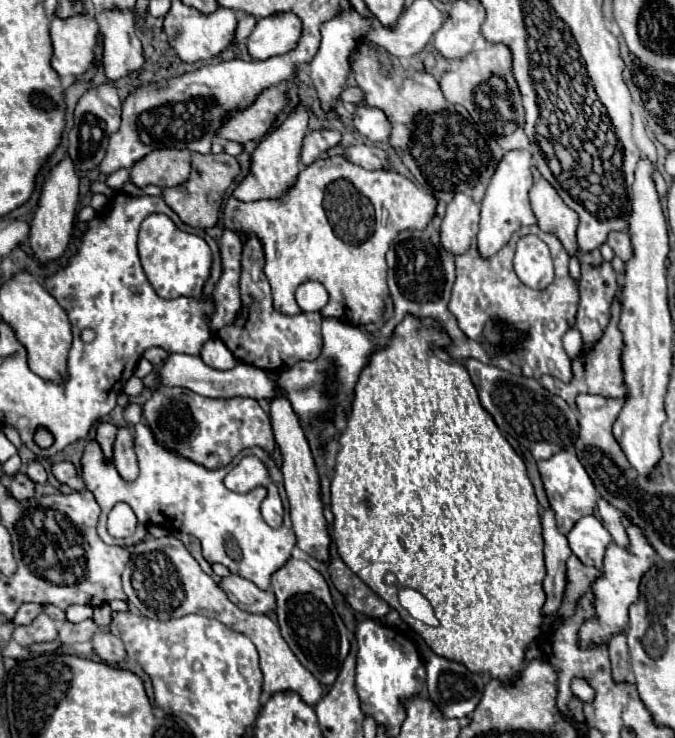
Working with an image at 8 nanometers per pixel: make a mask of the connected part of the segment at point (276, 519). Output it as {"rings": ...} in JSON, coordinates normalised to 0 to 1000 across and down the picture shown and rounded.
{"rings":[[[409,660],[409,675],[403,675],[403,667],[397,667],[390,678],[387,696],[393,707],[403,715],[412,715],[419,707],[421,688]]]}

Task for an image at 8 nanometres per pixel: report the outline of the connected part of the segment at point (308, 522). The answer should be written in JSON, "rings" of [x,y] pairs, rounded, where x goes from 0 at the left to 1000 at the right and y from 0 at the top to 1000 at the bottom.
{"rings":[[[409,531],[406,539],[400,539],[400,566],[403,566],[403,580],[406,580],[406,593],[415,604],[418,612],[418,642],[421,642],[421,659],[430,680],[430,699],[433,699],[433,713],[439,721],[441,740],[468,753],[471,759],[486,759],[486,740],[489,740],[489,726],[483,715],[483,705],[477,699],[477,678],[474,678],[474,650],[468,640],[468,629],[456,604],[456,596],[450,591],[450,583],[444,577],[444,566],[433,556],[430,542]]]}

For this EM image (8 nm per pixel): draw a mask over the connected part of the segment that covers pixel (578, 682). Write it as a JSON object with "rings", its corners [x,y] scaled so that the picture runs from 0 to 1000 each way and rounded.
{"rings":[[[850,919],[847,921],[847,938],[856,949],[862,949],[865,954],[877,954],[880,951],[880,932],[874,930],[874,924],[868,919]]]}

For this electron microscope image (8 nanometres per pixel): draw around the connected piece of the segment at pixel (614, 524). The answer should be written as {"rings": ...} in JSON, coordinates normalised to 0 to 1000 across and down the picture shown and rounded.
{"rings":[[[889,675],[886,678],[886,696],[892,702],[895,715],[907,724],[910,734],[919,737],[919,740],[927,740],[930,737],[930,726],[927,726],[927,718],[921,713],[921,707],[919,707],[919,694],[901,678]]]}

